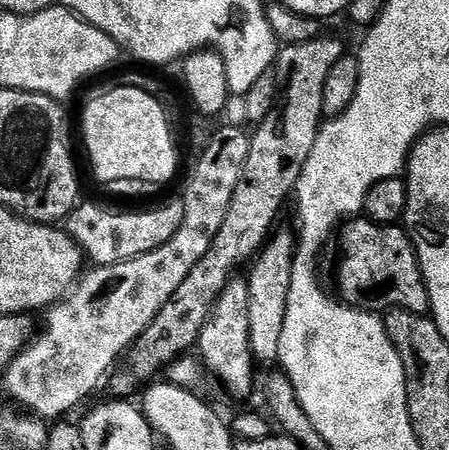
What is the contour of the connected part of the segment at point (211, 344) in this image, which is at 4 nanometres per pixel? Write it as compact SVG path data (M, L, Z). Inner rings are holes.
M234 277L219 293L215 305L209 308L209 316L197 338L196 354L206 372L213 375L225 386L225 391L233 399L245 399L253 391L253 367L255 360L251 349L251 320L247 305L250 301L249 280Z

